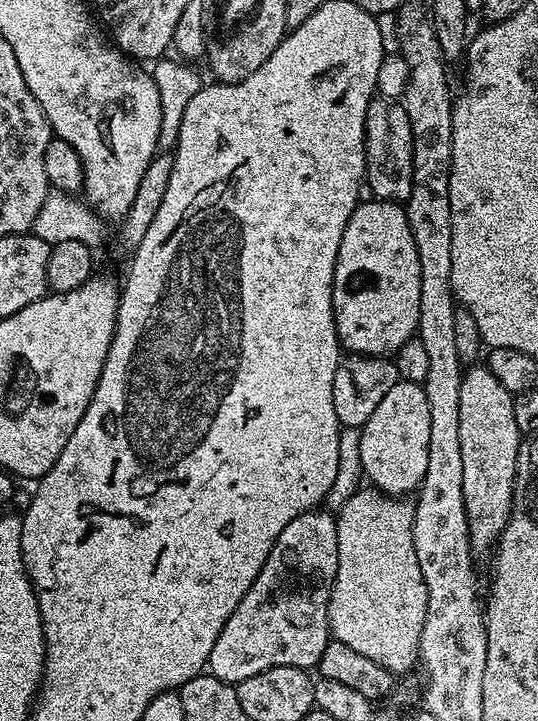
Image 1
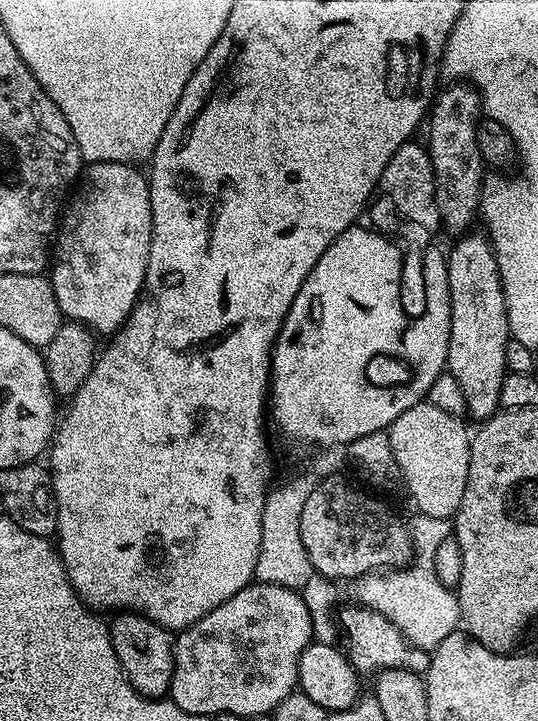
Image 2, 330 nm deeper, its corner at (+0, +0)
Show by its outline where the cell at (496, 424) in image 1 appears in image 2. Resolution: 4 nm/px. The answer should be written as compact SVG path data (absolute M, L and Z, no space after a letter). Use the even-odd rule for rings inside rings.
M464 234L459 237L460 240L451 249L447 249L446 255L448 257L448 281L450 282L450 342L448 343L448 363L446 370L458 382L458 386L462 386L462 394L466 397L466 406L468 407L467 415L473 416L476 422L483 422L489 420L500 408L498 402L498 394L502 394L502 382L508 372L506 366L506 346L510 339L508 330L508 315L506 314L506 298L504 297L504 287L500 281L500 271L498 270L498 262L496 261L496 252L492 249L491 244L483 235L472 236L473 234Z

